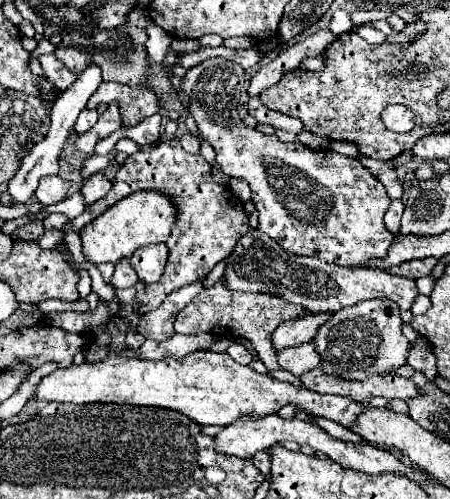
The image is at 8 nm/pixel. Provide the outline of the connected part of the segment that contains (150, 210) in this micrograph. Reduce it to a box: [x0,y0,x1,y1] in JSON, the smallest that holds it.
[81,191,177,263]

